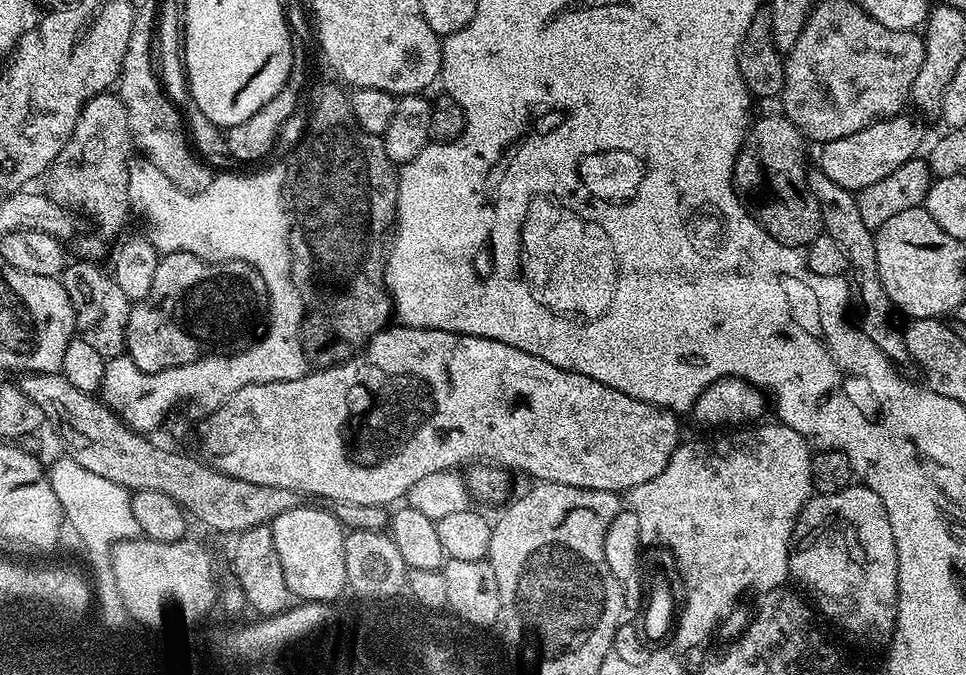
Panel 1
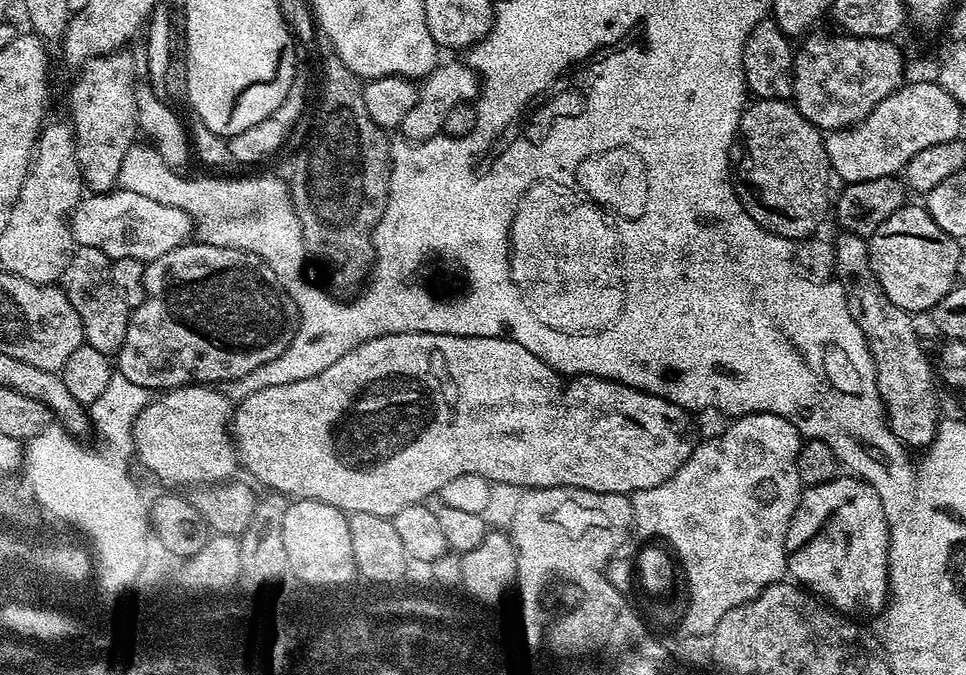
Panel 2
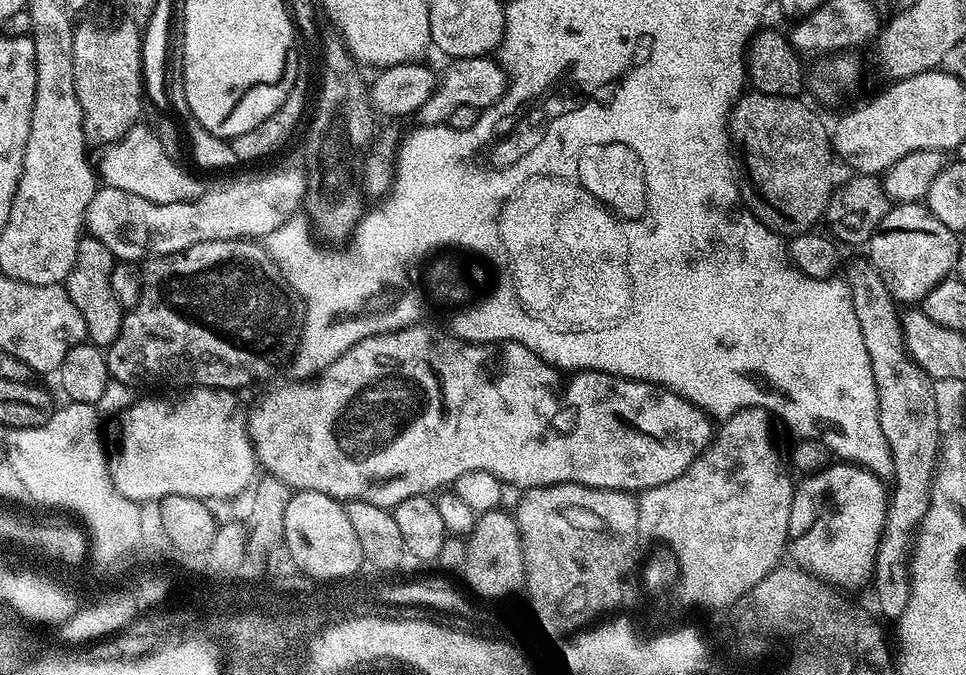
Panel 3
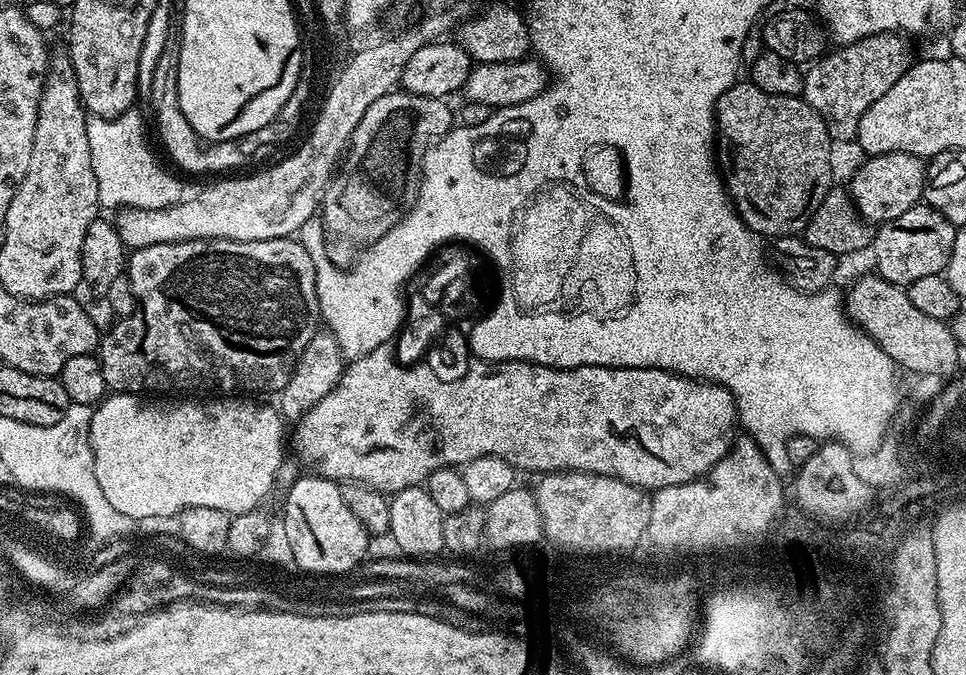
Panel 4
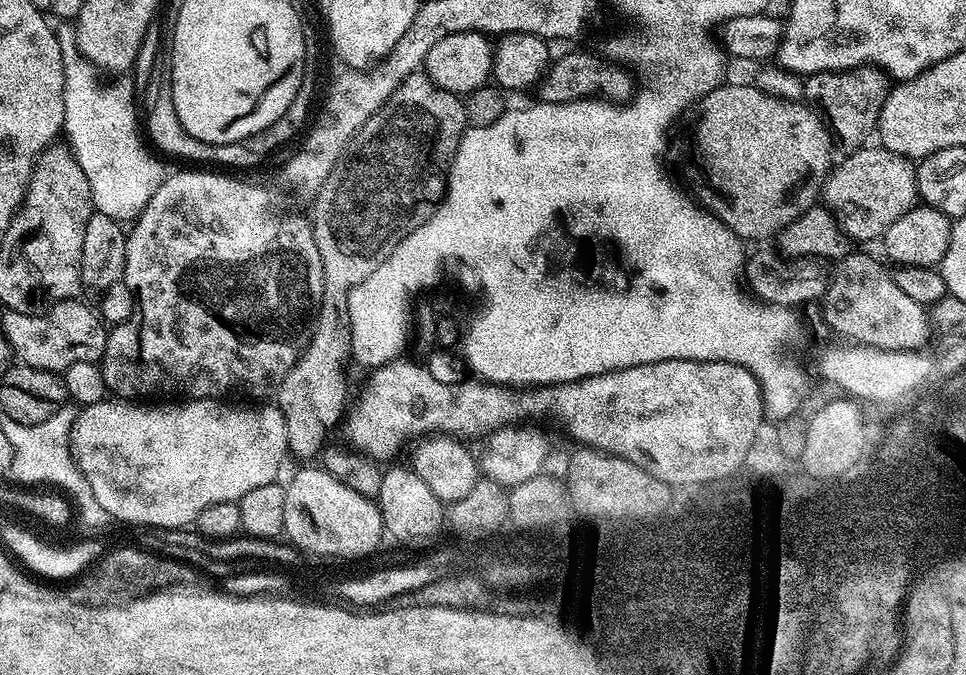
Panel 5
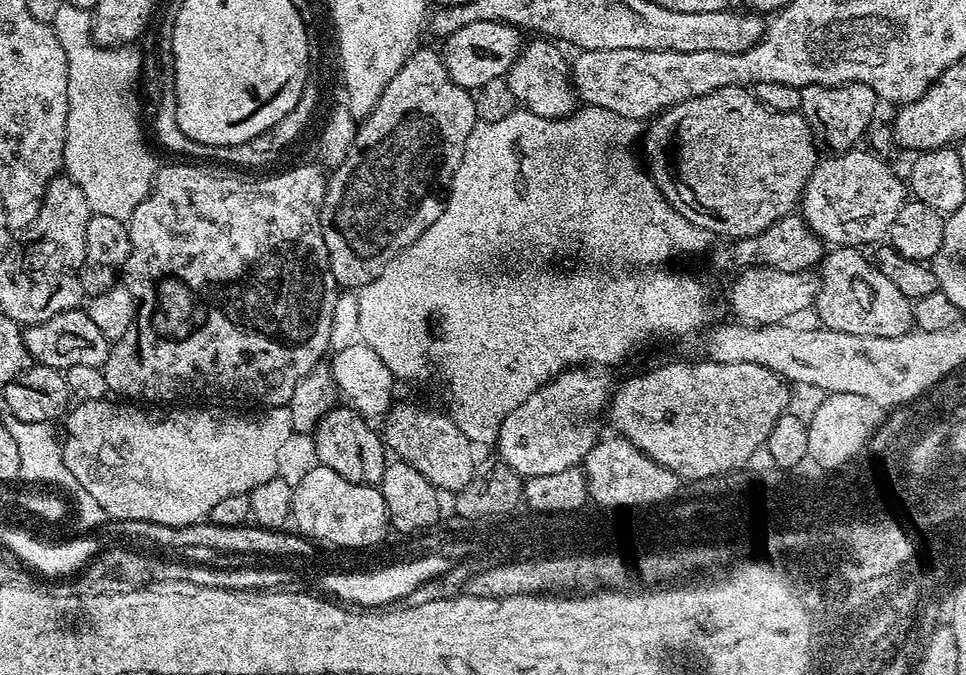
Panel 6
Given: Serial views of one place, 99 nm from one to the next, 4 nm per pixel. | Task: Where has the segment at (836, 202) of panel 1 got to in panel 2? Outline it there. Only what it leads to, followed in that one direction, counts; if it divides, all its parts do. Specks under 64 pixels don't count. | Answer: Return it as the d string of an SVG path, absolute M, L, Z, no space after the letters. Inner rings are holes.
M841 231L839 235L840 237L835 237L834 240L836 246L835 279L844 285L845 292L854 301L854 315L858 322L858 330L862 330L872 355L878 394L884 403L884 415L888 417L890 430L905 448L909 450L927 449L937 434L942 413L940 413L940 400L936 397L936 376L932 373L932 364L928 361L923 346L920 345L920 336L916 333L915 322L912 321L915 320L913 313L902 310L902 306L894 306L894 302L890 302L890 298L886 298L886 290L882 290L882 286L870 266L867 239L846 231Z

